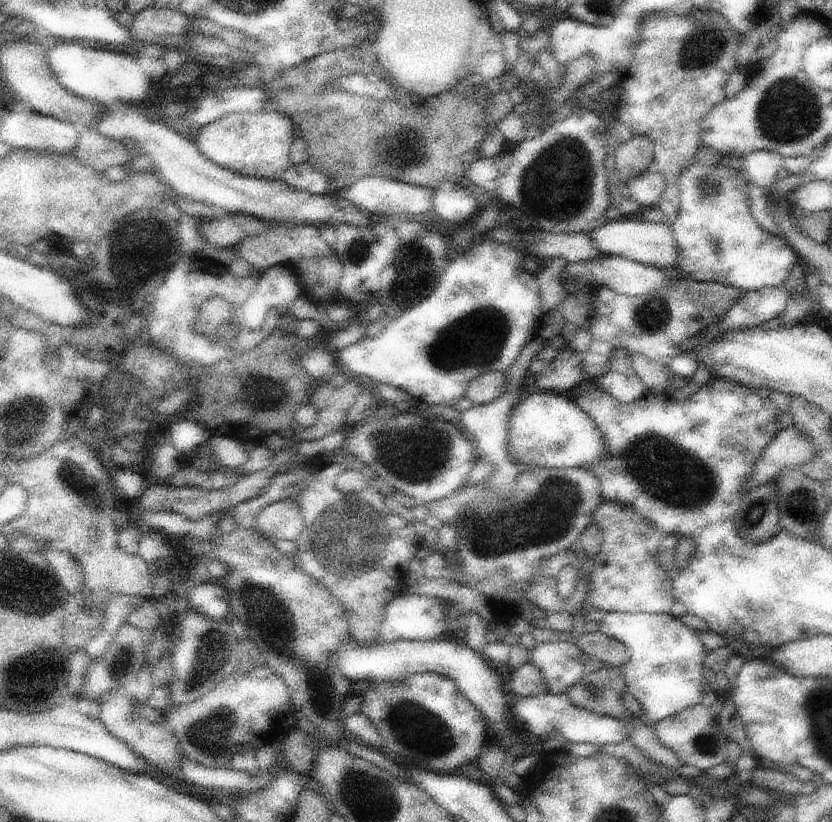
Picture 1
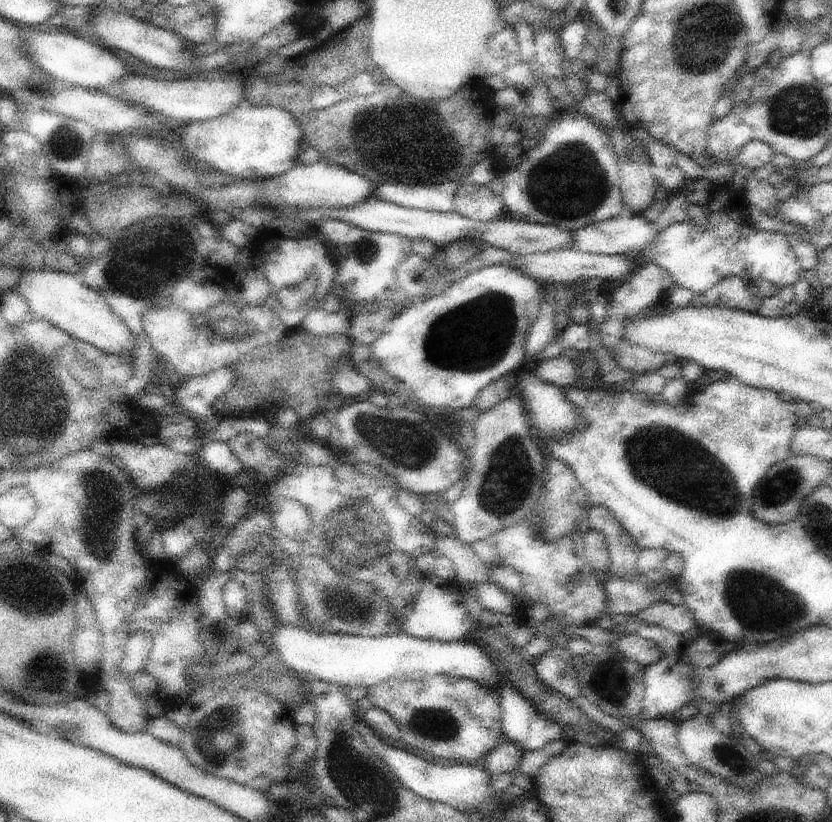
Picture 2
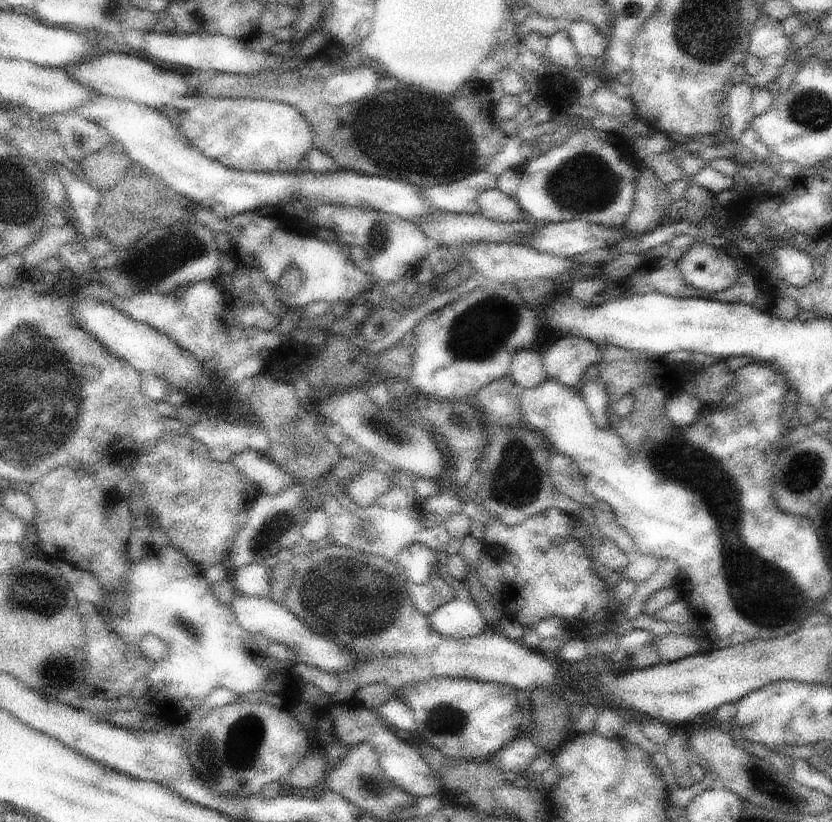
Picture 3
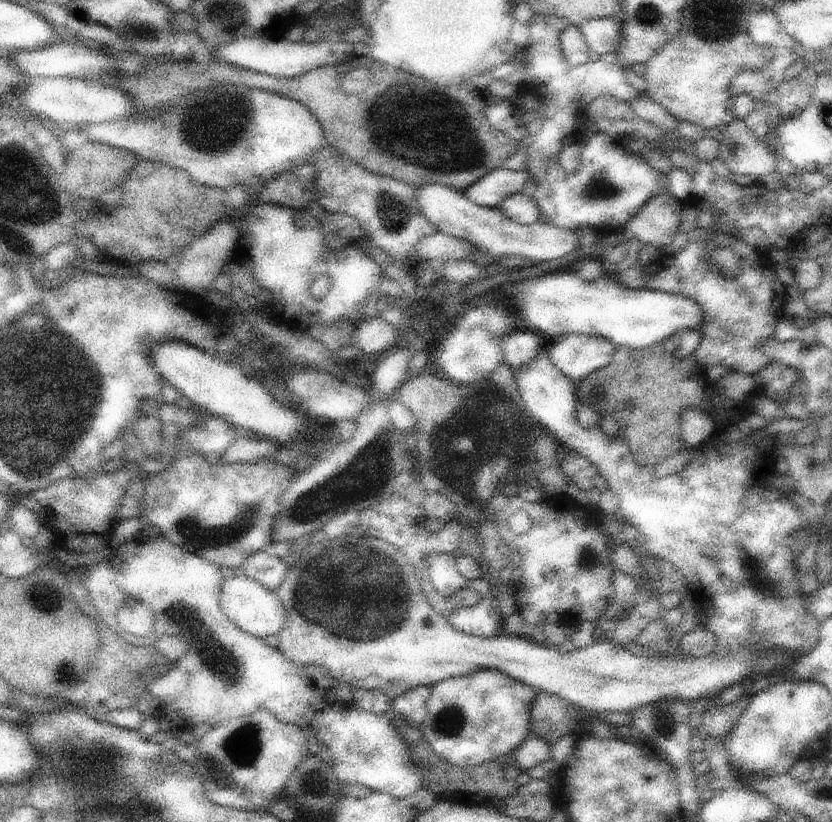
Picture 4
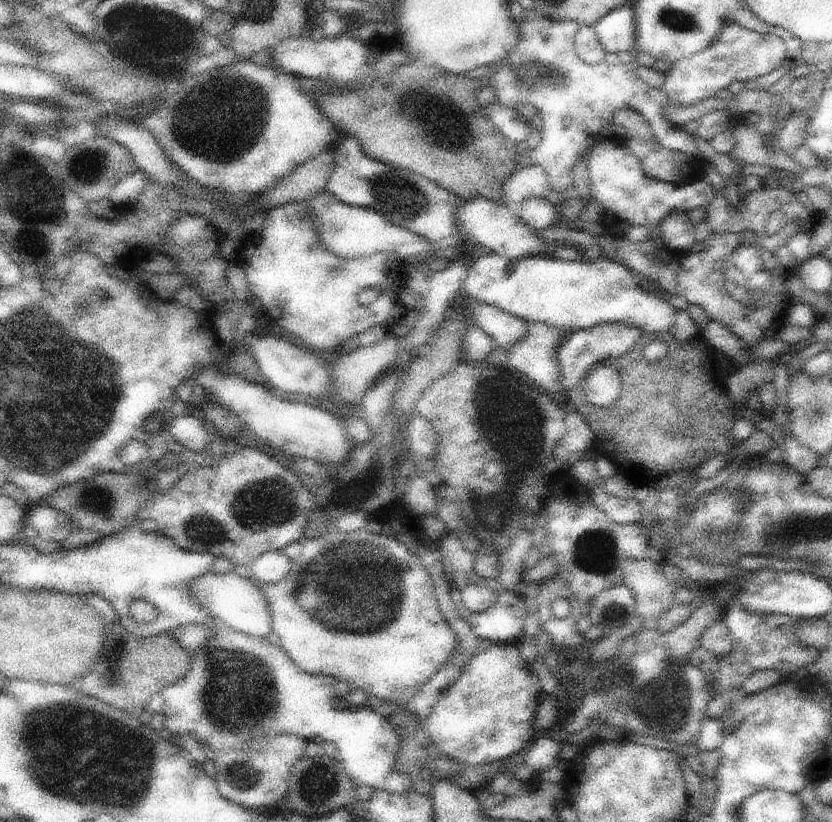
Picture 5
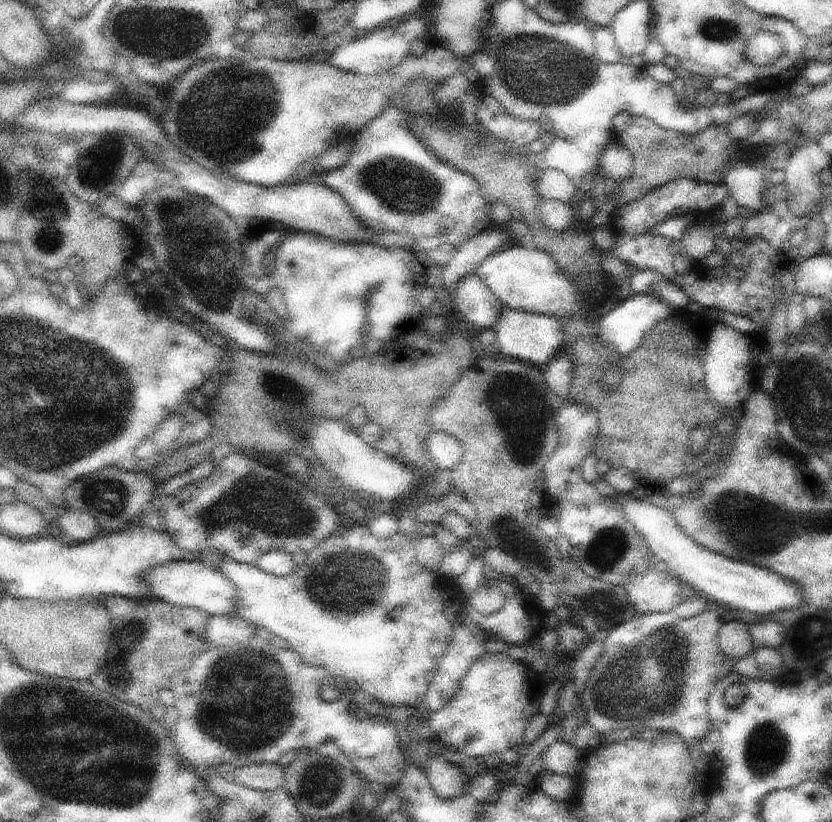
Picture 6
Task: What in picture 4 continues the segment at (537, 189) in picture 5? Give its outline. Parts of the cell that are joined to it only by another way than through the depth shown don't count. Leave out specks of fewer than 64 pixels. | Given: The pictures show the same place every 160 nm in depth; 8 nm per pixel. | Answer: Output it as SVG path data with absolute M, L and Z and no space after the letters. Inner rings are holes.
M504 166L488 173L462 192L481 205L498 207L506 197L522 192L530 177L526 170L515 171Z

